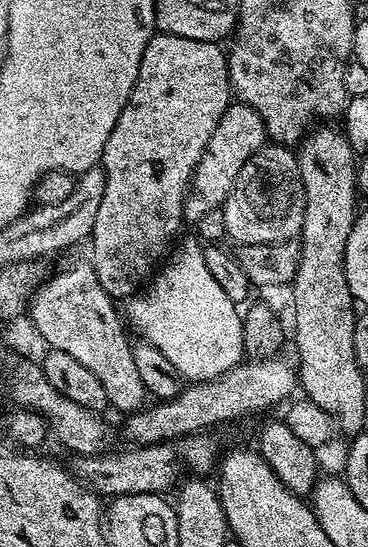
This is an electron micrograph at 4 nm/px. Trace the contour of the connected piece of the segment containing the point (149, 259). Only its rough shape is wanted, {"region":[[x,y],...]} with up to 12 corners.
{"region":[[155,33],[104,144],[88,261],[139,293],[232,101],[217,42]]}

